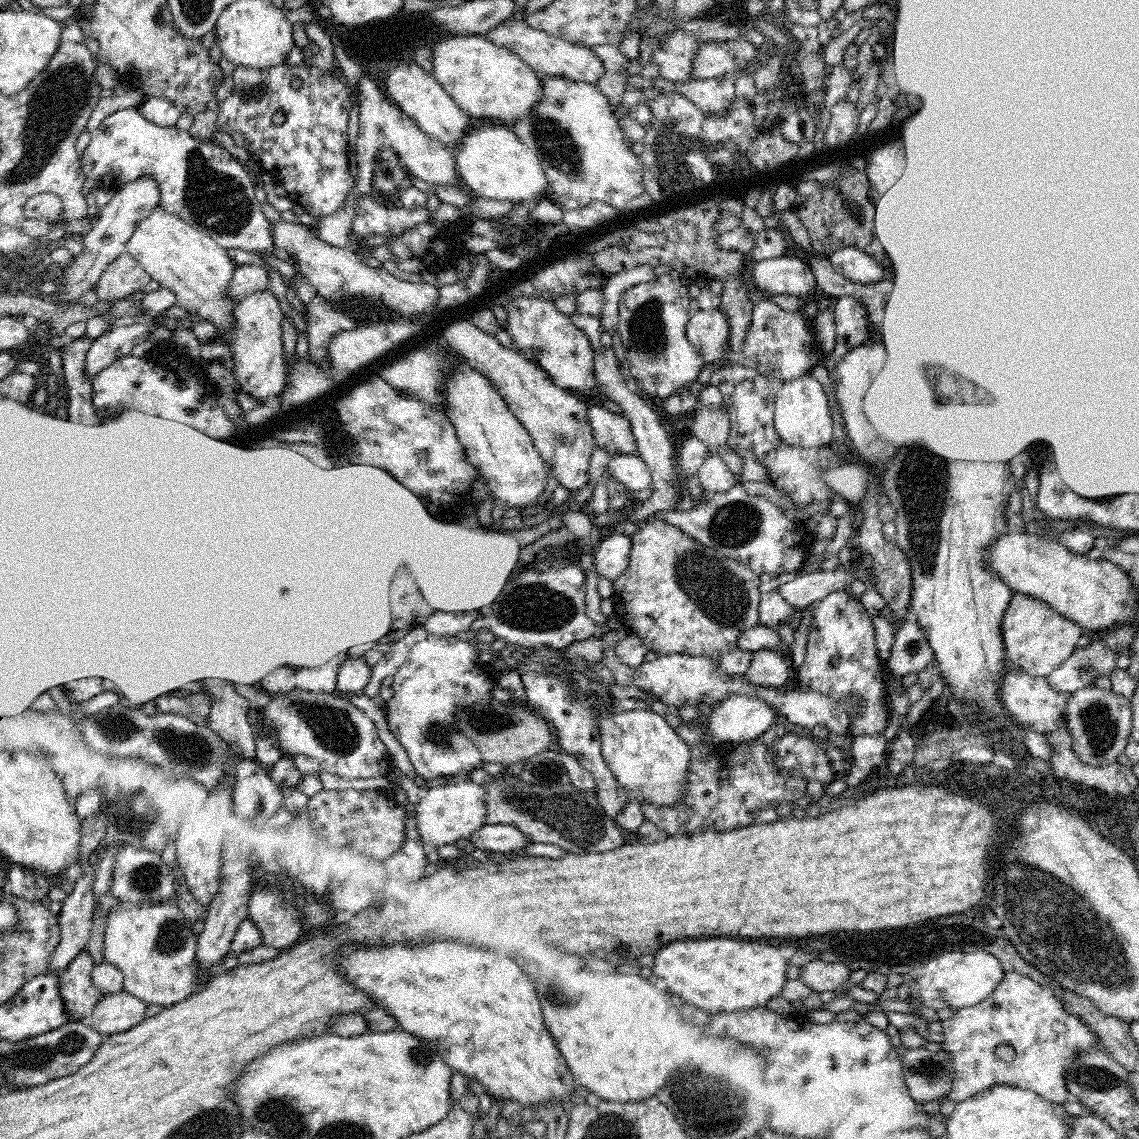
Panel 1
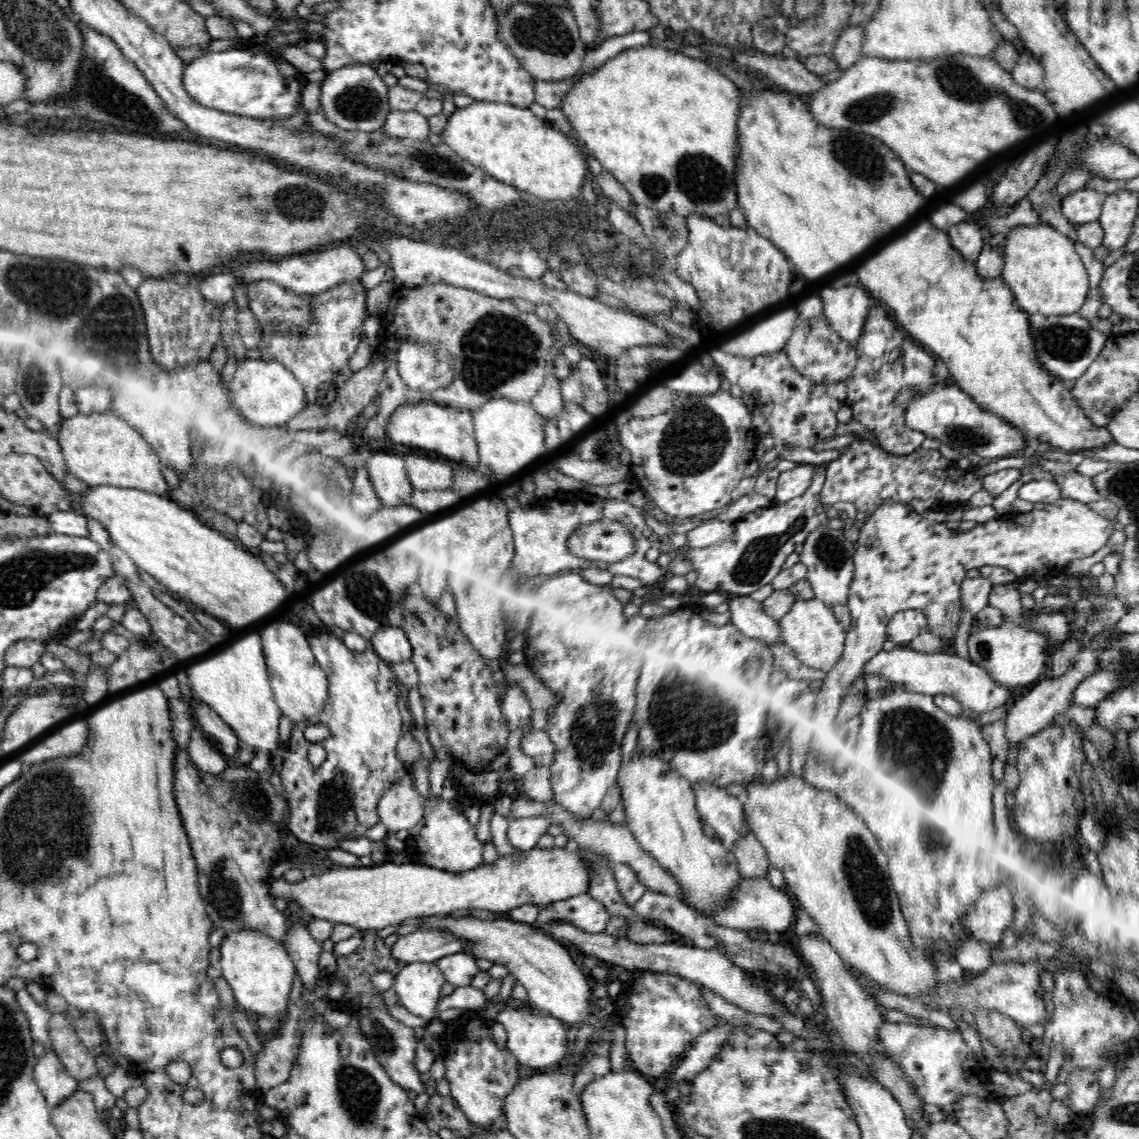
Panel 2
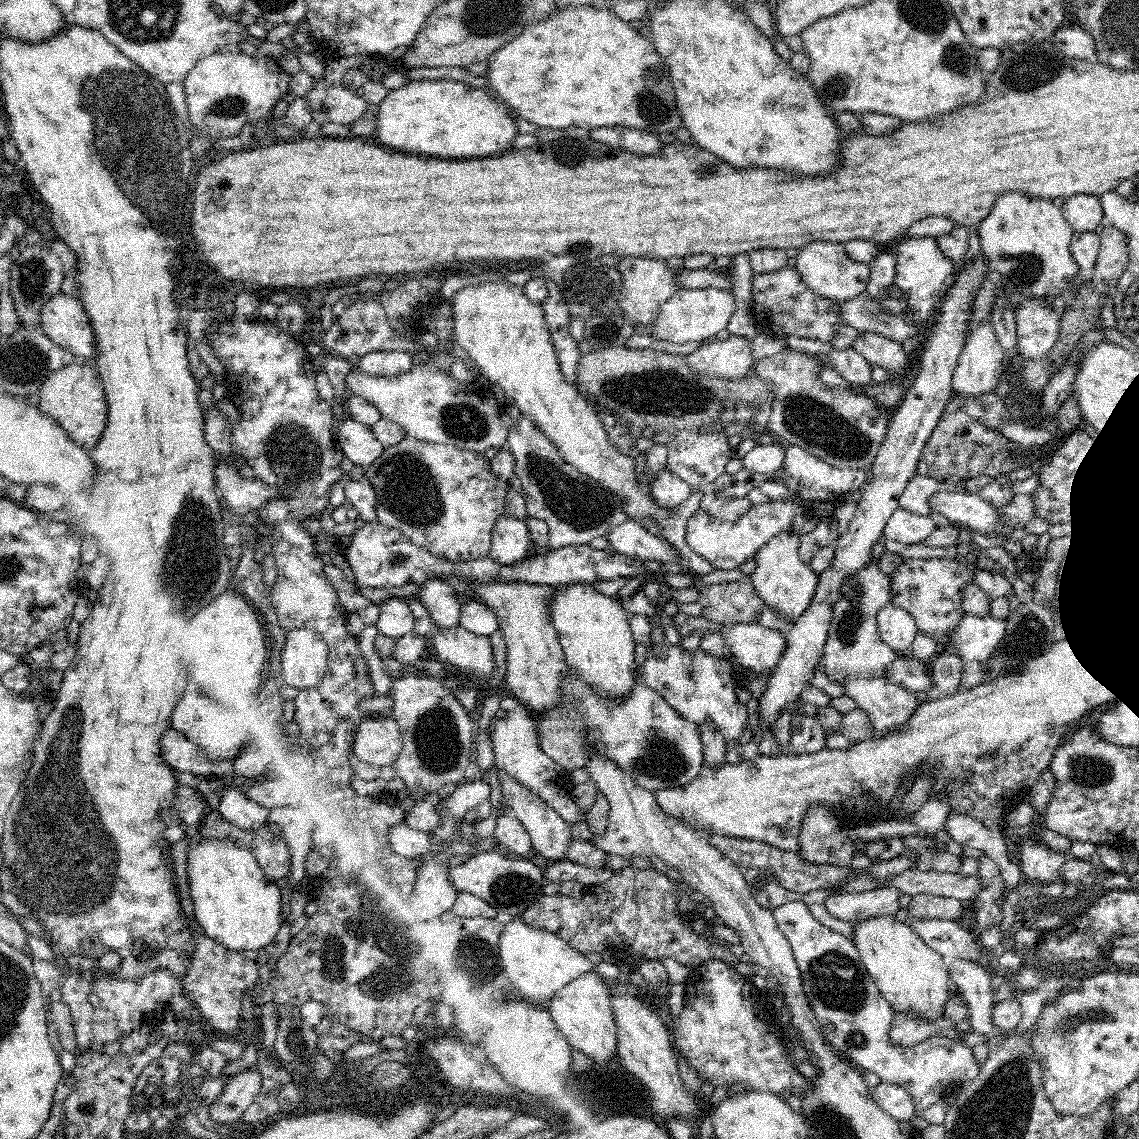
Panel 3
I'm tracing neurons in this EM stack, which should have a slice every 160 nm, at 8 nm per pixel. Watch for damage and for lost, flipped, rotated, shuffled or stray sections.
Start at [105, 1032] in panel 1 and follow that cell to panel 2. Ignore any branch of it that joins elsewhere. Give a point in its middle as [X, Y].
[1085, 206]

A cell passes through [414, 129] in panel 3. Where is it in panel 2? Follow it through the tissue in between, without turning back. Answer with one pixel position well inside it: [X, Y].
[510, 143]

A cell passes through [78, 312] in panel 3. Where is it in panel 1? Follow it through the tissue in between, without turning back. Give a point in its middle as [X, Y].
[1029, 702]

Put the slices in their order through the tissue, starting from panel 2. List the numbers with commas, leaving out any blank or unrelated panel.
2, 1, 3

